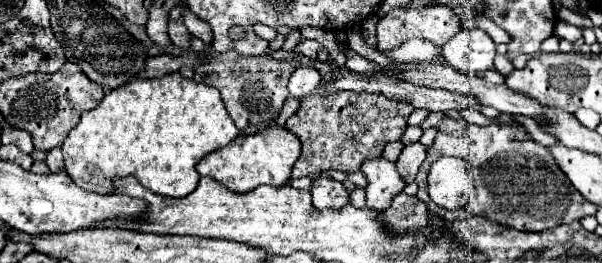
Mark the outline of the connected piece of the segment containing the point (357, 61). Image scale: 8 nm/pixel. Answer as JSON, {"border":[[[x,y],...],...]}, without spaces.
{"border":[[[348,50],[348,68],[350,70],[354,70],[354,72],[366,72],[366,74],[374,74],[374,72],[378,72],[376,70],[376,62],[372,62],[372,60],[366,60],[366,58],[362,58],[362,56],[358,56],[356,52],[350,52]]]}

